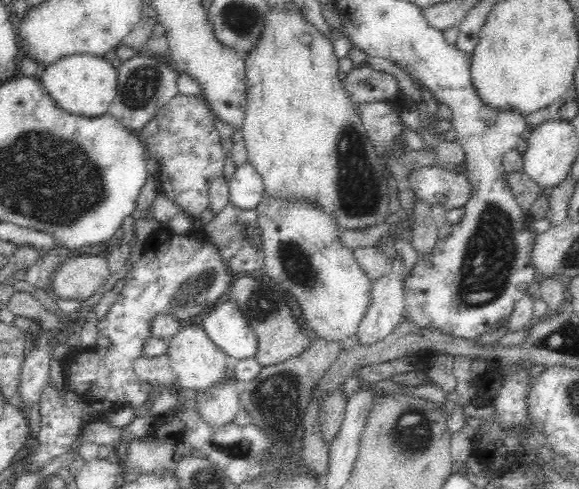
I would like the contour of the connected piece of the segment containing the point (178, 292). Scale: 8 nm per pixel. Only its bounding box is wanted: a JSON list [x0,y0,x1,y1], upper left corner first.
[21,226,233,472]

